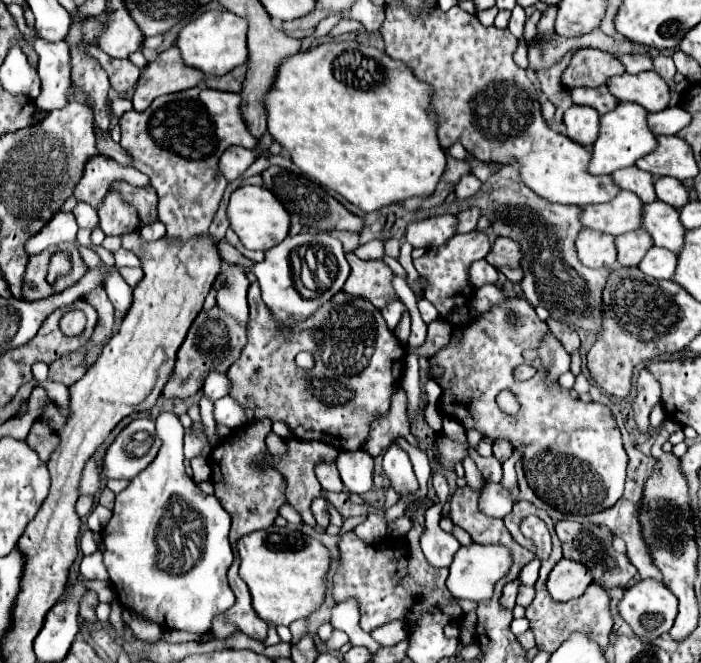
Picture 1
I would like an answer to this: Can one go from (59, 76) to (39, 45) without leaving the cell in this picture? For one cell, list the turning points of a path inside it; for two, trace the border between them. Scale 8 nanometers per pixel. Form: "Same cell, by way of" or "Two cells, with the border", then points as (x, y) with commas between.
Same cell, by way of (58, 76)

